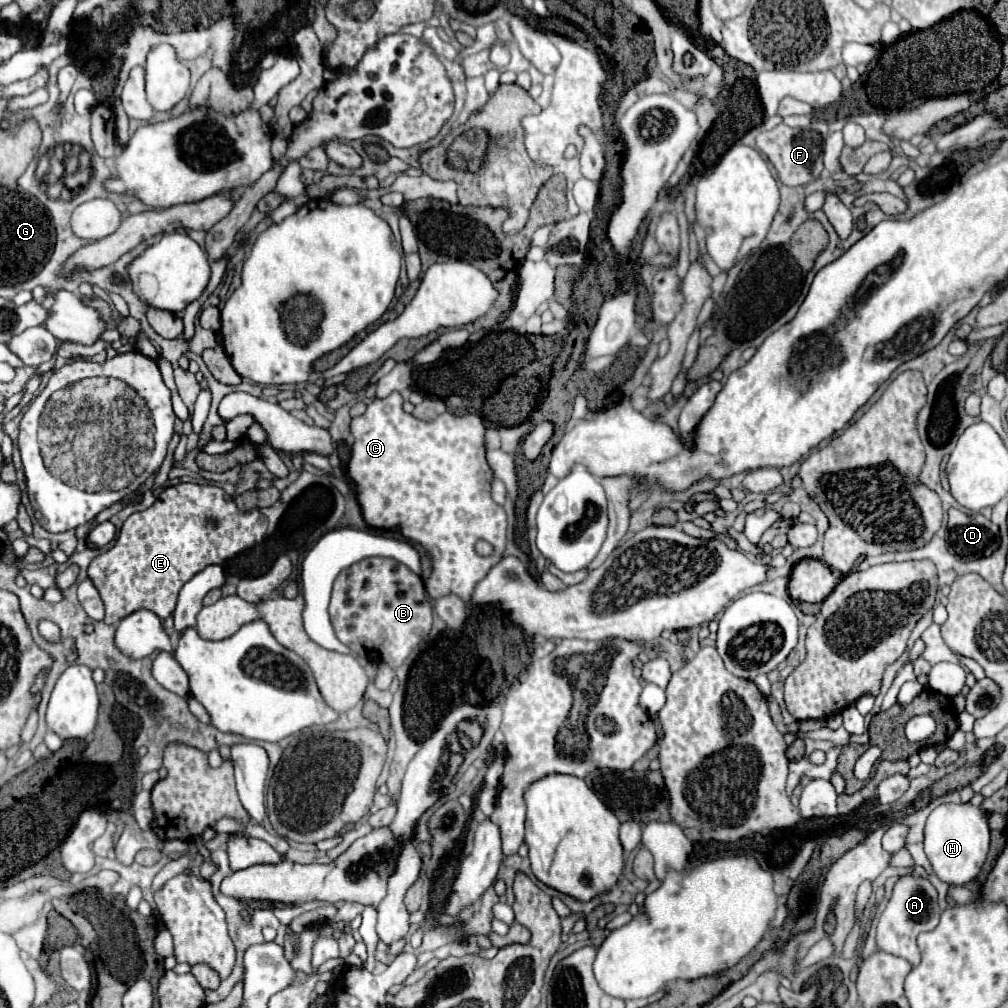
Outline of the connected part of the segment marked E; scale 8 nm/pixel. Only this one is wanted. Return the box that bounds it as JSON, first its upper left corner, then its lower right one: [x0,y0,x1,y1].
[88,483,268,625]

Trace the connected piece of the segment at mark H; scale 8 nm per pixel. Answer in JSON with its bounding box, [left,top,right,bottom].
[924,803,990,885]

